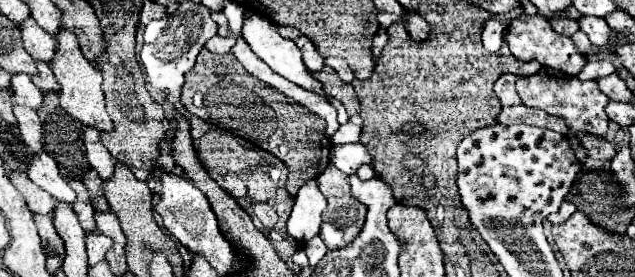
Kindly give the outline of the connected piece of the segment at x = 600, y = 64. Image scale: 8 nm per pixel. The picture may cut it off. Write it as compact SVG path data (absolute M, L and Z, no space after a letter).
M590 59L590 61L586 63L586 67L584 67L576 77L582 79L582 81L586 81L586 79L606 77L606 75L610 75L610 73L614 73L614 71L616 71L616 67L614 67L612 63L608 63L608 61L604 61L604 59Z

